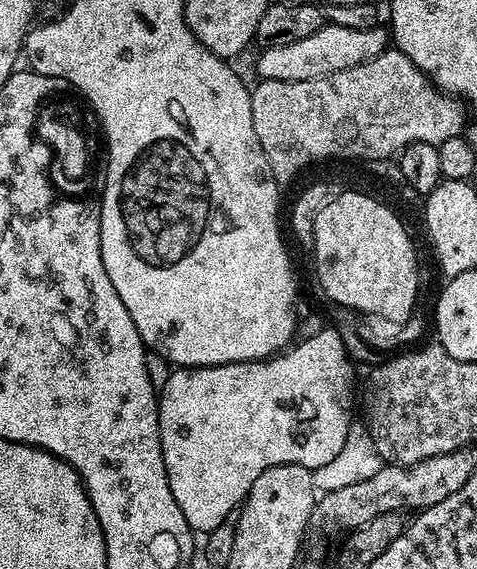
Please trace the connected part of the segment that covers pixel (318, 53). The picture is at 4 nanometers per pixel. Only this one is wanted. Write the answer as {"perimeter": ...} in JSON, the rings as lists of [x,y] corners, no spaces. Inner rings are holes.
{"perimeter":[[[325,23],[314,35],[298,39],[295,43],[275,45],[263,50],[256,61],[259,76],[266,81],[305,81],[330,77],[332,74],[358,67],[383,53],[390,45],[390,33],[387,28],[377,27],[370,30],[352,30],[350,27]]]}

